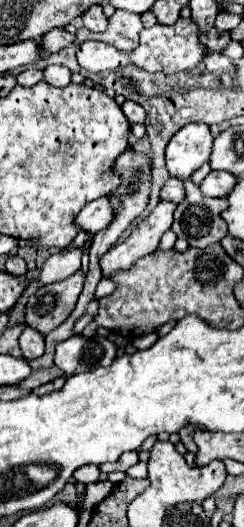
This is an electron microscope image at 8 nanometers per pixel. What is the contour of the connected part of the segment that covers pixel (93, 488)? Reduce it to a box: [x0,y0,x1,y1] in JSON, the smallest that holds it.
[77,480,113,510]

